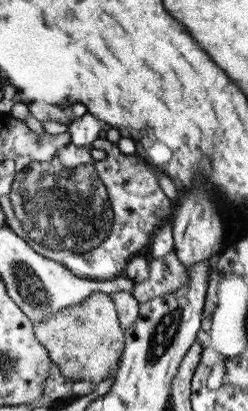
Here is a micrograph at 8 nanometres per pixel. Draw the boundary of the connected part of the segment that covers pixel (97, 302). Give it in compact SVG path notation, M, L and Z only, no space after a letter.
M94 292L89 299L73 307L62 308L46 321L32 322L32 327L36 338L48 351L51 362L74 382L90 380L98 385L107 378L114 363L120 359L122 349L125 349L120 315L112 295L107 293Z

